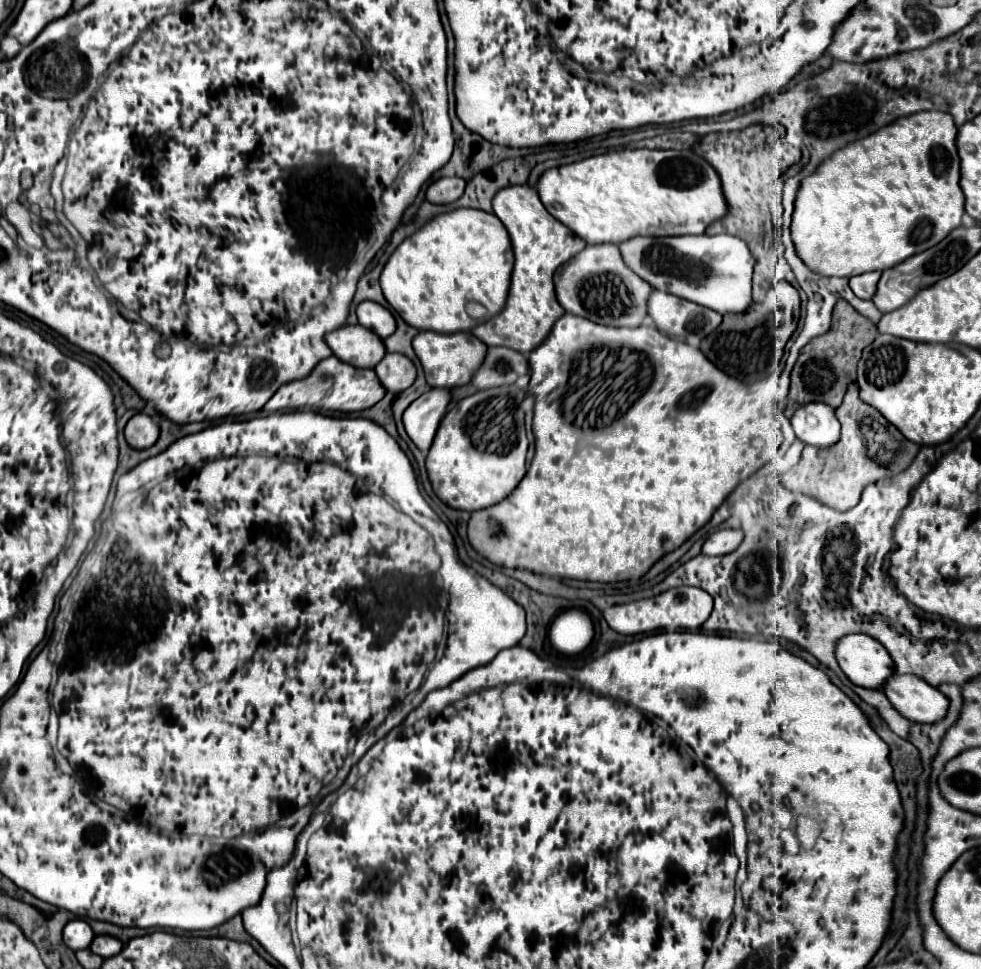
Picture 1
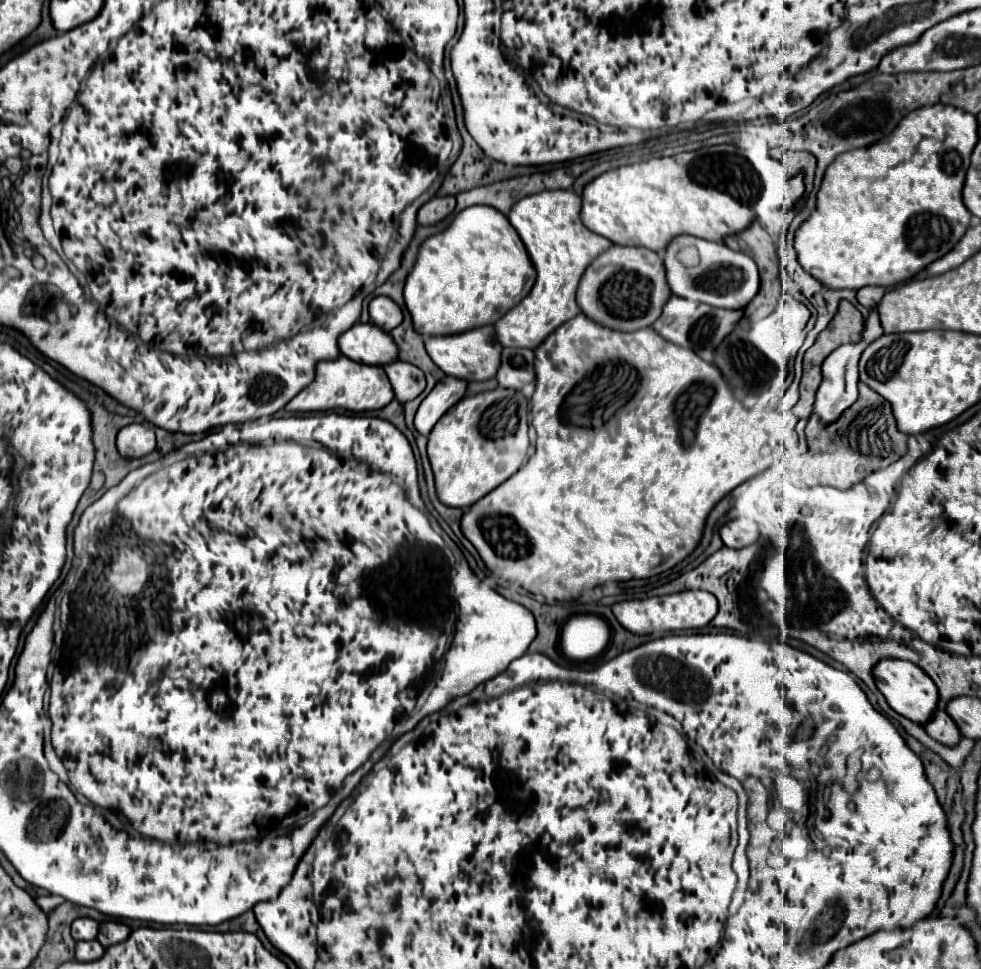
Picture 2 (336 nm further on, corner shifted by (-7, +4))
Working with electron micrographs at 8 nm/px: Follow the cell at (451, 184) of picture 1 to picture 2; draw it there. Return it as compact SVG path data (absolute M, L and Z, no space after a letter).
M453 195L433 197L431 201L427 201L427 203L419 209L419 213L417 213L417 223L421 223L421 225L435 225L435 223L441 221L443 217L447 217L453 209L455 209L455 197L453 197Z

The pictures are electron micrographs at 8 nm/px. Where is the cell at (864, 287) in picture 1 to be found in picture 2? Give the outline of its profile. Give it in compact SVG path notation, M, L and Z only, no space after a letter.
M867 285L867 287L863 287L863 289L857 291L859 303L865 305L867 309L871 309L873 305L877 305L883 295L885 295L885 287L877 287L877 285Z

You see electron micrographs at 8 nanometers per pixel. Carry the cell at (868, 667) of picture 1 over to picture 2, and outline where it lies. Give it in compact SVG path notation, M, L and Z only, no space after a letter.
M881 659L879 665L873 667L873 679L875 679L877 689L887 699L889 707L895 709L899 715L903 715L919 725L923 725L931 719L931 715L937 707L939 695L937 695L935 683L927 677L927 673L923 673L923 669L919 669L911 661L903 661L903 659Z

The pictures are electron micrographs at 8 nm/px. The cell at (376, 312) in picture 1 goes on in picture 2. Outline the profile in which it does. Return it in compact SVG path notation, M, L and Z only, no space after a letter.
M389 297L371 299L369 315L371 315L371 323L375 323L377 327L381 327L387 333L391 329L395 329L397 325L401 325L401 321L403 321L403 313L401 313L399 305Z

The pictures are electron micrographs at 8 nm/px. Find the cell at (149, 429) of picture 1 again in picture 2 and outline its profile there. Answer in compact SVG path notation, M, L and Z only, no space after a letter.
M131 423L125 425L117 435L117 449L123 457L137 459L155 449L155 433L149 425Z

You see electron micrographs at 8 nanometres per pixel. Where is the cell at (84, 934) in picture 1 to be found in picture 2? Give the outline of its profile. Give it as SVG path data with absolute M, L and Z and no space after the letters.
M89 917L75 919L71 925L71 935L75 941L93 941L97 937L97 931L99 931L99 923Z

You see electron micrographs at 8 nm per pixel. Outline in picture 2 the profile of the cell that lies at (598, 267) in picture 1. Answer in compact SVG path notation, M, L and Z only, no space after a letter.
M611 245L585 269L577 287L577 305L581 311L599 325L619 331L637 331L653 325L669 297L671 291L665 281L663 261L647 247Z

